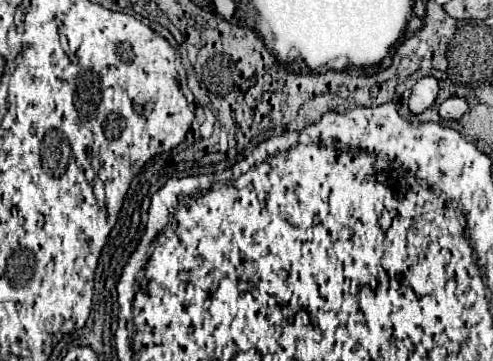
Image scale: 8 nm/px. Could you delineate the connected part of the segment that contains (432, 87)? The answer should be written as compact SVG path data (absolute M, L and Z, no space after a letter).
M426 76L426 78L418 80L410 94L410 112L422 114L436 102L436 96L438 96L438 80L436 78Z

